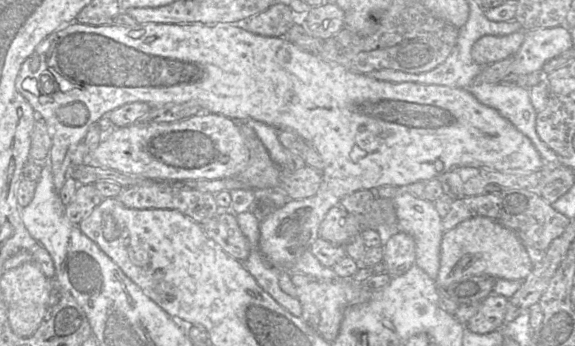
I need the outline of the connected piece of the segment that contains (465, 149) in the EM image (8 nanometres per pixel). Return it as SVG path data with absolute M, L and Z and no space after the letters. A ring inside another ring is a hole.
M71 22L63 25L46 37L35 49L34 53L28 57L21 65L16 79L17 90L30 103L38 117L42 117L46 122L49 134L52 139L52 146L49 152L51 170L55 189L59 191L66 180L71 178L72 159L80 142L86 135L92 124L104 115L125 104L132 102L145 102L152 107L165 104L196 103L203 112L219 114L233 119L237 122L244 122L248 119L263 122L278 129L292 130L301 136L308 145L313 147L321 156L324 163L322 170L322 182L315 195L300 199L288 200L280 208L273 209L262 217L260 223L259 247L266 260L279 271L289 271L298 258L308 251L311 245L319 238L318 230L327 212L347 195L359 190L373 190L381 186L405 187L418 181L427 182L437 179L446 172L459 167L481 167L500 172L508 173L531 173L539 171L545 163L540 153L532 141L520 132L513 124L503 117L496 109L479 102L465 88L451 88L442 85L421 84L415 82L392 83L377 80L368 74L358 74L346 70L344 67L322 60L318 55L304 51L295 46L285 37L265 37L249 32L244 24L205 24L201 22L191 23L147 23L135 24L133 26L120 26L113 24L88 25L79 22ZM71 103L83 103L88 109L88 119L80 126L69 126L58 119L57 110L60 107Z

